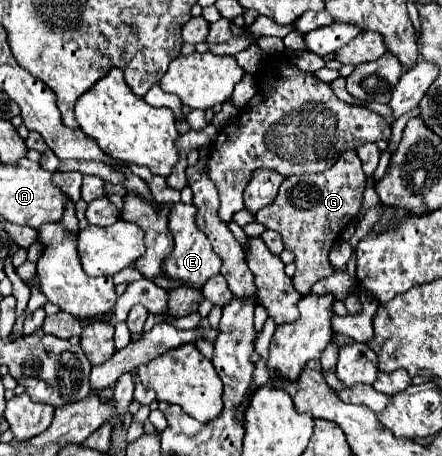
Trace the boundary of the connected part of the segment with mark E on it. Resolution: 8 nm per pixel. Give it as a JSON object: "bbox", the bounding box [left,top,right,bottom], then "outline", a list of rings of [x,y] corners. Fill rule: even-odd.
{"bbox":[161,203,221,289],"outline":[[[175,203],[173,205],[171,215],[169,215],[169,231],[175,239],[175,249],[171,251],[171,255],[161,265],[161,271],[167,279],[177,279],[183,285],[201,289],[213,275],[219,273],[221,259],[209,247],[209,239],[205,237],[205,233],[195,225],[195,211],[197,209],[193,205],[185,205],[185,203]]]}

